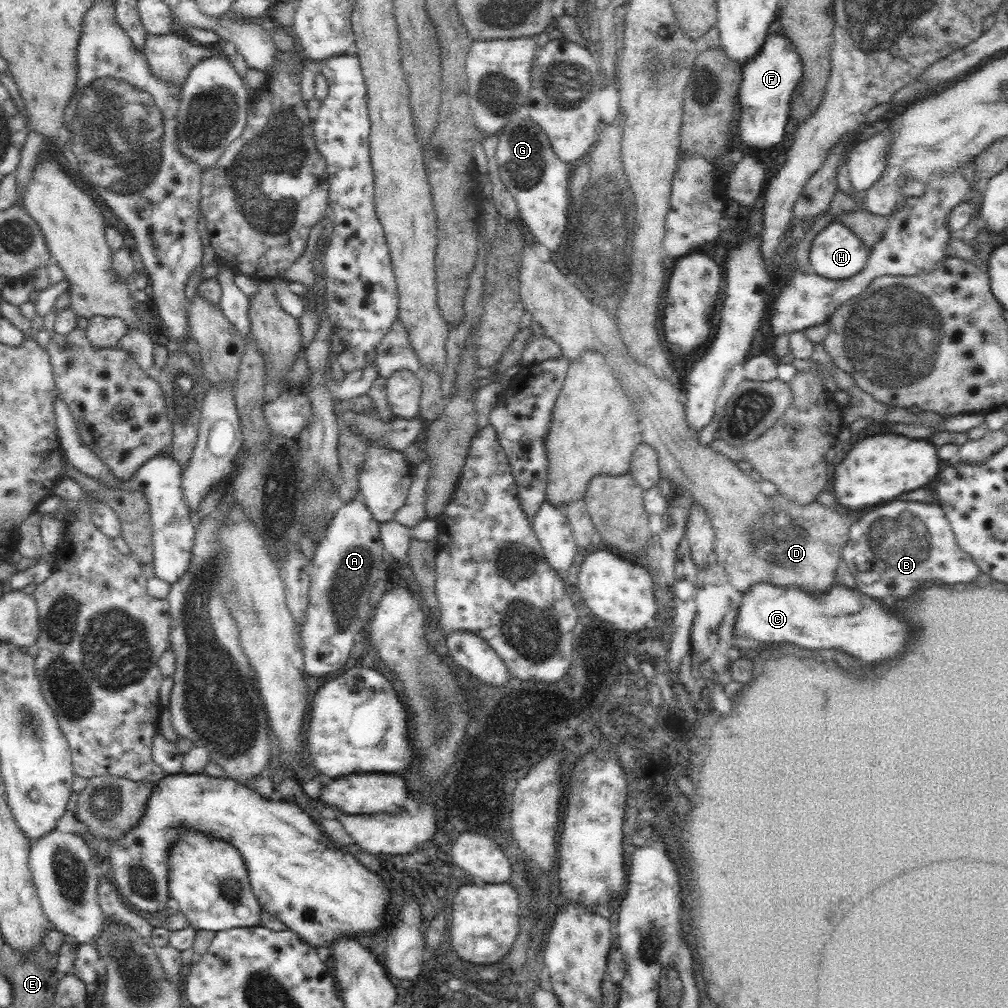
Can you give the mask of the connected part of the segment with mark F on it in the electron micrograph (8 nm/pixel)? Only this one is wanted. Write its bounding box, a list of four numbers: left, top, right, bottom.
[735,31,801,150]

